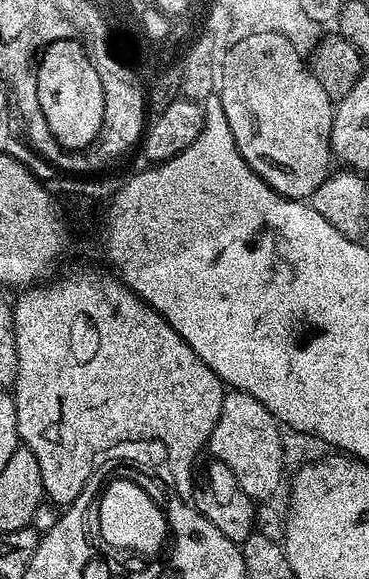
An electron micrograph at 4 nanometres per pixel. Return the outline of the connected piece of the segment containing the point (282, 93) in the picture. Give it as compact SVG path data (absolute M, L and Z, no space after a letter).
M274 31L245 40L232 52L227 74L223 74L219 85L219 95L223 114L227 114L227 126L231 126L235 146L247 166L251 166L251 170L255 170L255 174L259 174L259 178L280 196L290 196L292 200L312 197L313 191L329 177L331 171L329 143L335 102L327 90L319 86L310 65L296 52L291 42L283 34Z

